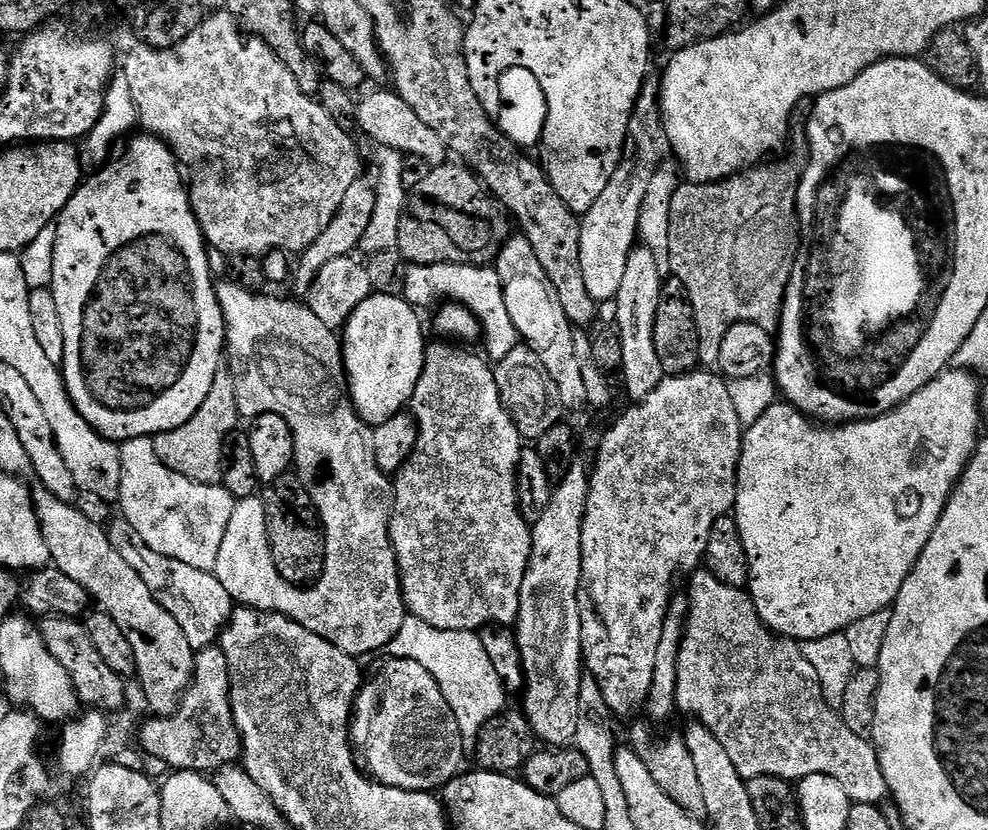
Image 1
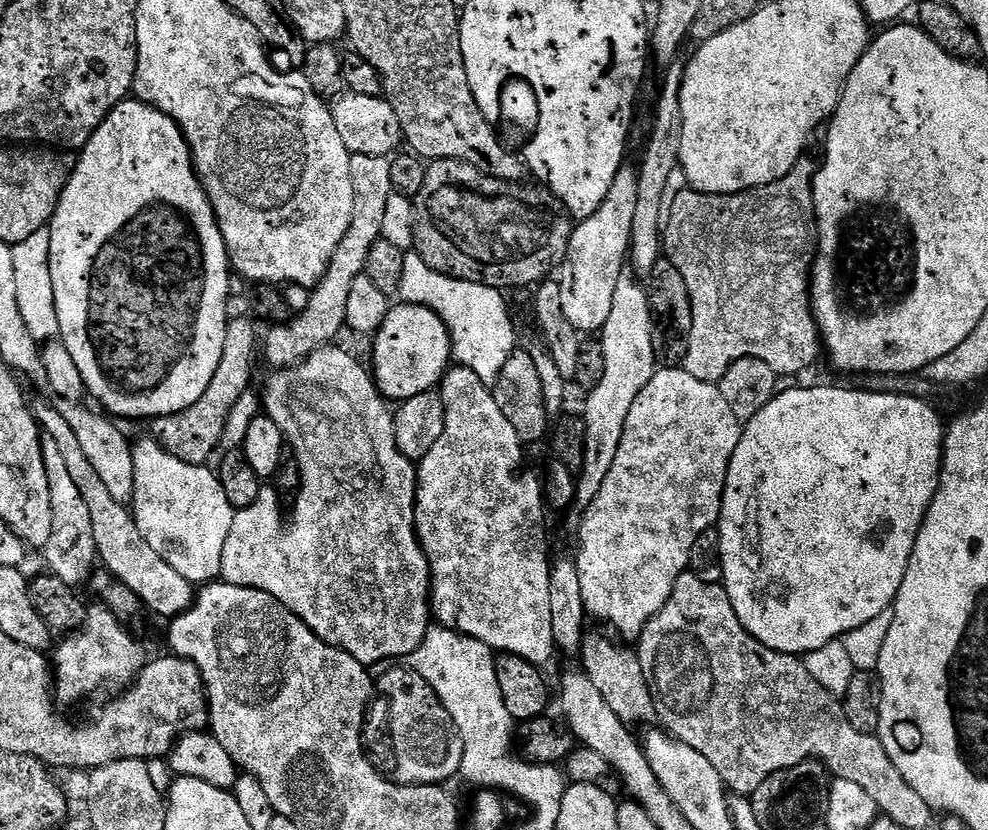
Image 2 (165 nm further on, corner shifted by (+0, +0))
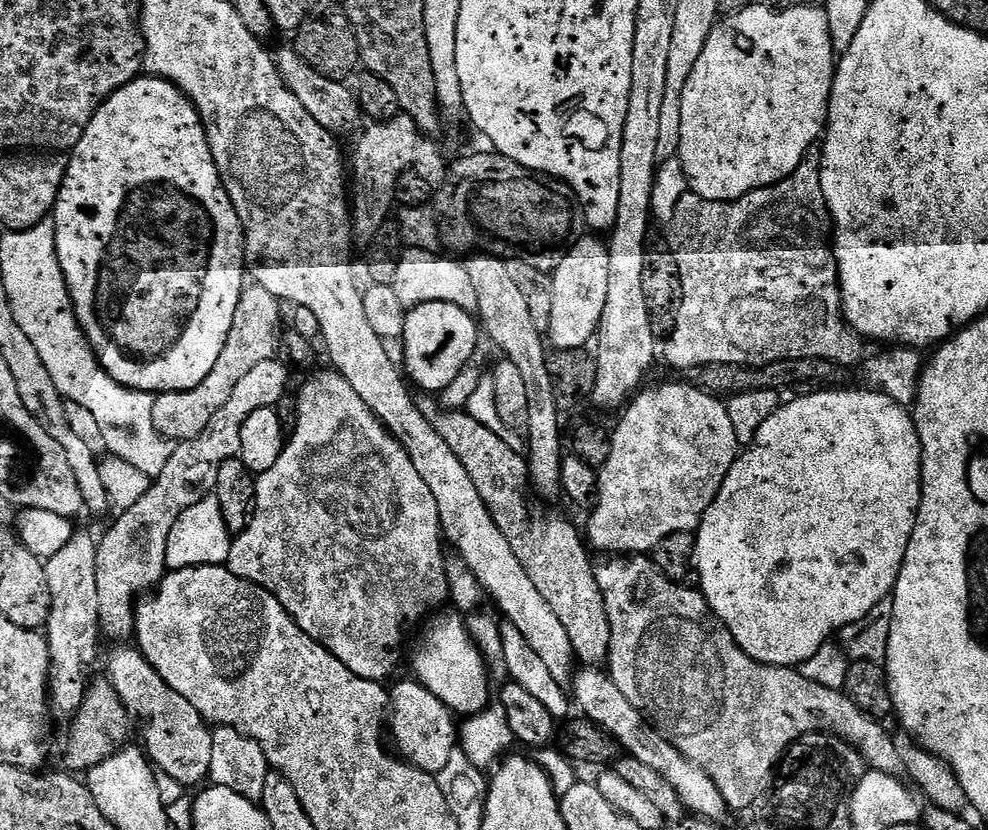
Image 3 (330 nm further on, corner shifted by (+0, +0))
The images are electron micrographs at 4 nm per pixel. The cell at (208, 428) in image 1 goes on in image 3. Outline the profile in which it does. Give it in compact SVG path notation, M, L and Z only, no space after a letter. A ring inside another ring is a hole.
M249 283L243 294L238 298L238 310L234 310L234 326L230 326L230 334L226 338L226 346L214 365L214 370L202 378L194 390L185 392L162 392L156 396L154 402L154 430L157 437L168 442L181 440L193 440L210 426L210 418L226 406L234 386L254 370L254 366L267 360L277 359L280 352L280 308L282 301L270 290L266 290L261 284Z

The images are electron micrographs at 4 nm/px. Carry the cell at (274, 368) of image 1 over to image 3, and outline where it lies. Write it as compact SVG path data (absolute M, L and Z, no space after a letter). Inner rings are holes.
M317 371L312 376L317 375L313 380L308 380L301 386L300 397L296 400L296 433L293 436L291 433L290 446L285 447L278 462L274 462L270 470L256 476L256 506L252 509L252 523L233 539L226 567L238 578L254 582L270 594L274 594L274 598L282 602L292 621L303 632L310 634L310 638L314 638L330 654L334 654L338 662L354 670L354 674L367 680L384 682L395 670L396 663L404 652L404 643L407 642L408 635L412 631L415 633L425 618L443 609L440 607L444 603L446 605L449 603L446 555L444 556L446 544L440 530L438 502L434 502L434 494L430 494L430 486L426 486L426 481L420 477L418 470L414 470L414 462L410 462L410 454L406 454L406 450L384 427L384 423L372 413L370 406L366 406L366 402L358 398L354 386L350 386L350 382L346 382L346 378L342 378L339 372L327 371Z

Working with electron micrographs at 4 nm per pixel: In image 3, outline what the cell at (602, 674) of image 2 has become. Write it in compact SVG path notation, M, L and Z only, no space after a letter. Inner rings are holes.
M432 394L417 395L416 405L422 418L426 418L426 422L430 422L430 426L434 426L438 434L442 434L446 446L450 446L450 450L458 454L458 462L466 466L466 474L470 474L474 486L478 486L478 494L482 494L482 502L486 502L498 530L502 530L506 542L510 542L510 550L514 550L518 562L522 562L522 570L526 570L530 582L534 582L534 587L540 591L542 598L550 602L550 610L558 614L558 619L566 629L566 635L570 637L570 646L574 650L577 661L586 666L603 665L607 661L610 650L610 618L606 614L606 602L598 586L596 568L588 557L590 548L581 529L579 532L570 521L563 520L560 516L548 516L547 510L540 505L541 497L532 487L532 474L528 469L527 459L521 453L519 456L499 436L495 427L482 426L482 422L475 420L466 410L450 412L441 408L439 399Z

